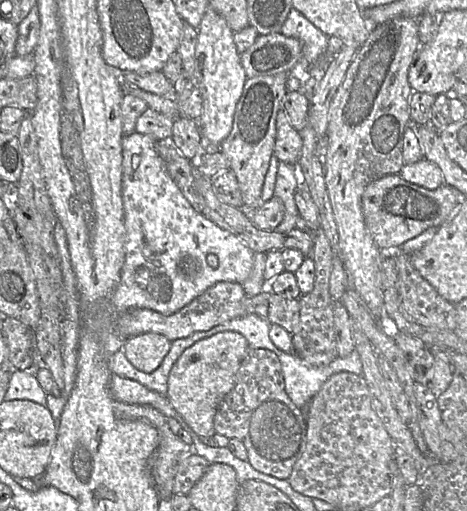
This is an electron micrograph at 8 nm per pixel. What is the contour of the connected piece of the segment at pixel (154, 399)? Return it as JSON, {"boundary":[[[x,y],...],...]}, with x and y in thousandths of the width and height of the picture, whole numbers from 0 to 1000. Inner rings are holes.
{"boundary":[[[240,730],[236,771],[251,785],[272,791],[319,793],[340,802],[355,818],[370,816],[383,828],[392,826],[355,773],[325,765],[289,744]]]}

